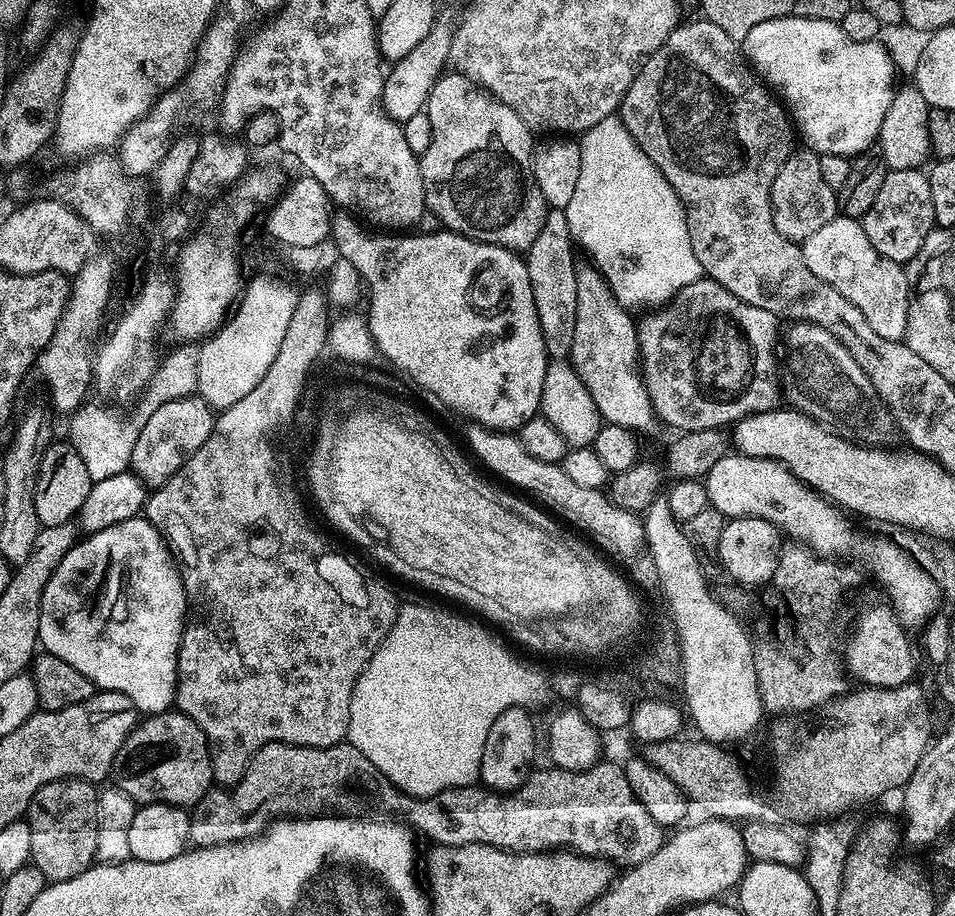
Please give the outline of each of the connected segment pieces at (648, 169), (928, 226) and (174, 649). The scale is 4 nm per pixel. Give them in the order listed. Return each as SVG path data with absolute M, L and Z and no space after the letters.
M607 116L602 118L600 124L595 124L579 137L581 173L578 174L574 196L564 209L565 216L569 220L573 241L579 247L581 244L592 255L591 263L604 275L604 281L611 286L618 303L625 306L633 306L632 304L660 306L671 300L679 288L701 279L700 263L698 258L694 258L687 228L683 226L656 228L660 224L660 212L666 211L674 204L670 182L666 182L658 166L654 166L654 162L646 158L644 151L637 148L630 130L621 127L618 132L620 136L616 136L615 127L617 128L617 125L613 117Z
M919 168L910 170L889 170L882 182L882 190L878 190L878 198L874 198L874 206L862 217L862 223L866 230L866 238L878 254L898 262L901 266L907 265L914 254L922 246L922 242L934 231L936 219L934 218L934 202L930 202L930 182L927 175Z
M146 518L127 520L126 522L118 522L101 532L85 535L70 549L66 554L66 558L62 558L58 570L54 570L50 582L46 582L46 590L42 594L39 643L42 645L43 651L62 658L62 662L70 662L70 666L74 666L74 670L86 674L86 678L90 678L90 682L96 685L97 689L105 692L126 694L126 698L130 698L130 702L136 707L137 713L155 714L157 712L167 712L173 707L176 699L176 663L180 653L180 639L184 637L186 617L189 612L188 595L184 589L184 578L177 561L174 559L174 553L168 541Z

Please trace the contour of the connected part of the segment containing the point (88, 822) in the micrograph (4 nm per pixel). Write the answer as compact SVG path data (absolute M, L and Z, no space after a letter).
M85 780L50 782L34 794L26 819L30 826L30 862L42 870L45 881L66 882L92 867L98 846L97 785Z

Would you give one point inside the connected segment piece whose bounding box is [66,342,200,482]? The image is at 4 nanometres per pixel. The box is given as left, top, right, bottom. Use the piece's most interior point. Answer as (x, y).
(106, 449)

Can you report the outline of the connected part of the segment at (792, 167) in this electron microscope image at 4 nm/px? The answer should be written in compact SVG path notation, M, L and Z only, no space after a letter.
M811 150L803 151L793 151L792 156L782 162L782 170L774 174L774 186L770 190L770 206L778 234L797 242L822 230L822 226L838 214L838 192L823 180L822 170L818 166L820 156Z

